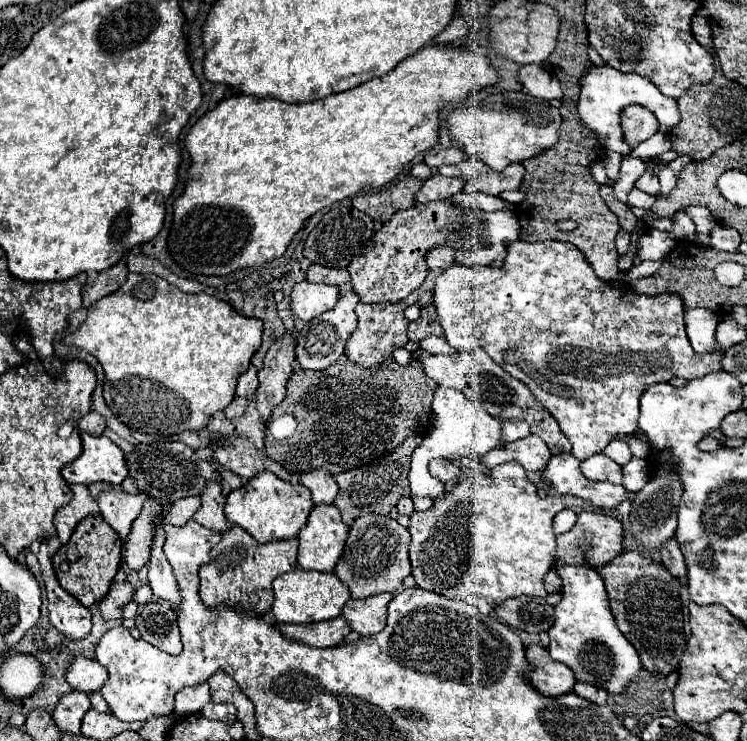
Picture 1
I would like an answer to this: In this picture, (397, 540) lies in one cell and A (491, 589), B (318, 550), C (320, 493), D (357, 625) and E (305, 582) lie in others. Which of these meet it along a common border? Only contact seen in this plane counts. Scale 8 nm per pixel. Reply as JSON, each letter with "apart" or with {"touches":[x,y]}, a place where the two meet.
{"A":{"touches":[408,550]},"B":{"touches":[343,550]},"C":"apart","D":{"touches":[373,595]},"E":{"touches":[343,583]}}

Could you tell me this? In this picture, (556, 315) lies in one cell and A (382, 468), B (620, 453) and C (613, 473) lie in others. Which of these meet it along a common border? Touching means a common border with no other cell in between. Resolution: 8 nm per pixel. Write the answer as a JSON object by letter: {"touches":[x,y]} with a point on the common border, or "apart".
{"A":"apart","B":{"touches":[611,441]},"C":{"touches":[591,455]}}

